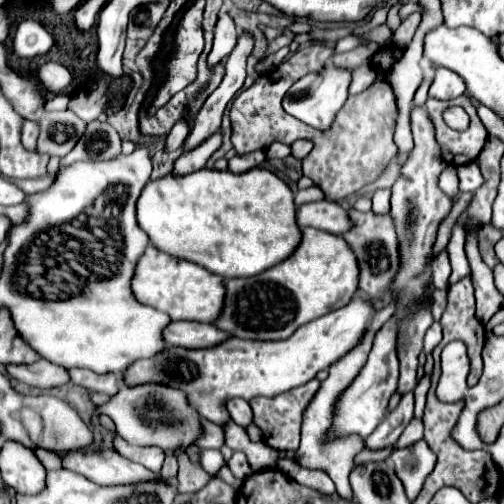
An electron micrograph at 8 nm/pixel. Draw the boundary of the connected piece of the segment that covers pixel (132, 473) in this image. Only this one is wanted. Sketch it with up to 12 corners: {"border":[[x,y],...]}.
{"border":[[114,449],[62,455],[96,485],[164,481]]}

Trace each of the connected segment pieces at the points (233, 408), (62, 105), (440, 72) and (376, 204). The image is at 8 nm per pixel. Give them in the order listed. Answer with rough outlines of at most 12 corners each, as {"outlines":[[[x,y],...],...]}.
{"outlines":[[[246,399],[226,403],[232,421],[242,427],[252,423],[252,407]],[[56,95],[45,103],[47,111],[65,110],[70,96]],[[438,67],[430,97],[456,99],[466,83],[446,67]],[[378,189],[372,197],[374,213],[388,213],[390,189]]]}

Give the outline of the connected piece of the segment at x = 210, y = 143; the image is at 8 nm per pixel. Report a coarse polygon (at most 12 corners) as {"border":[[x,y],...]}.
{"border":[[220,133],[194,151],[180,155],[174,175],[188,175],[206,165],[222,143]]}

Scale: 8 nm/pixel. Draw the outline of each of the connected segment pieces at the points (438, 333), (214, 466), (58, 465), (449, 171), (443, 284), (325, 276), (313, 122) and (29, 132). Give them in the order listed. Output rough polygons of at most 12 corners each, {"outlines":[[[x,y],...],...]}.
{"outlines":[[[440,323],[426,331],[424,353],[430,355],[442,341]],[[200,449],[198,465],[216,475],[224,465],[222,453]],[[34,451],[46,469],[62,469],[58,455],[50,451]],[[452,165],[440,173],[438,187],[448,197],[458,193],[458,177]],[[442,251],[432,261],[432,283],[448,289],[450,261]],[[306,227],[280,267],[228,279],[216,327],[286,339],[360,287],[352,247]],[[326,63],[298,79],[282,105],[328,129],[348,99],[352,71]],[[24,121],[22,143],[28,151],[36,151],[40,125]]]}

